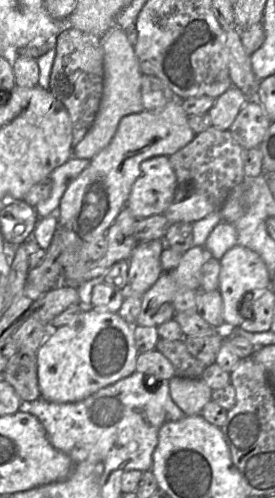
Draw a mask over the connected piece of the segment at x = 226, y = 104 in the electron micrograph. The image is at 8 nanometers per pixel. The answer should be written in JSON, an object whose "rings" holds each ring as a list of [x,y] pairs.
{"rings":[[[235,85],[229,87],[215,99],[208,111],[211,125],[222,130],[229,130],[241,108],[247,103],[248,97]]]}

